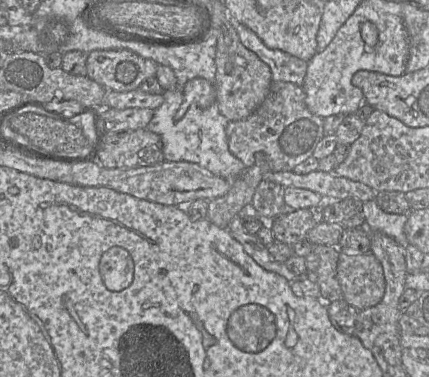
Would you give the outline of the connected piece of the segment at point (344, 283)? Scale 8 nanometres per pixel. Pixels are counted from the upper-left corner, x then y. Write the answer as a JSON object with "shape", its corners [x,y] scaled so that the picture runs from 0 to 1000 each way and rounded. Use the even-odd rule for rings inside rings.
{"shape":[[[793,666],[786,737],[800,793],[837,825],[881,806],[897,775],[890,703],[865,668]]]}

